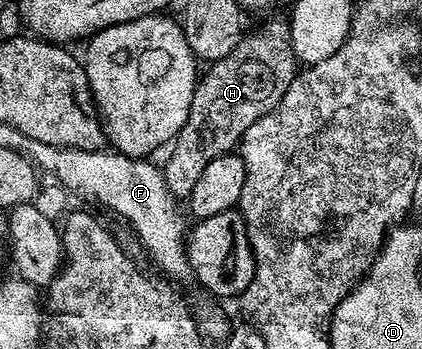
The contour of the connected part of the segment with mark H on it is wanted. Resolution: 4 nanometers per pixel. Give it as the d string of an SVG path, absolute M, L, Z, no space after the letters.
M268 21L253 37L240 39L232 53L211 62L196 82L190 115L182 131L171 142L172 154L162 165L166 187L177 199L187 199L202 171L213 159L233 152L245 131L266 115L286 95L298 72L289 35L290 23Z

